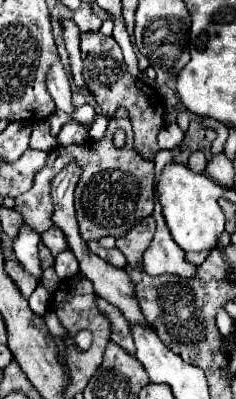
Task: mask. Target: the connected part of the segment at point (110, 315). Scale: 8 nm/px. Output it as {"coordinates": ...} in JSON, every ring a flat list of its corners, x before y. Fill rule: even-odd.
{"coordinates":[[96,296,96,304,98,304,98,310,110,320,112,342,116,342,118,346,122,346,130,354,134,354,134,342,132,342,128,320,120,314,120,310,116,310,116,306,112,306,106,300,102,300,102,296]]}

